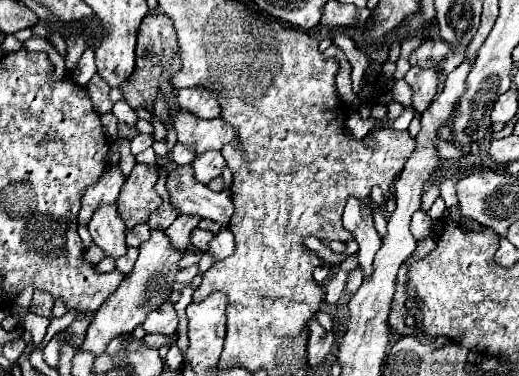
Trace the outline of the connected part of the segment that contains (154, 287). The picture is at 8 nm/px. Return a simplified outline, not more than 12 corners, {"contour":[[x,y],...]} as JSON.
{"contour":[[162,230],[96,310],[80,350],[102,356],[170,298],[176,262]]}

